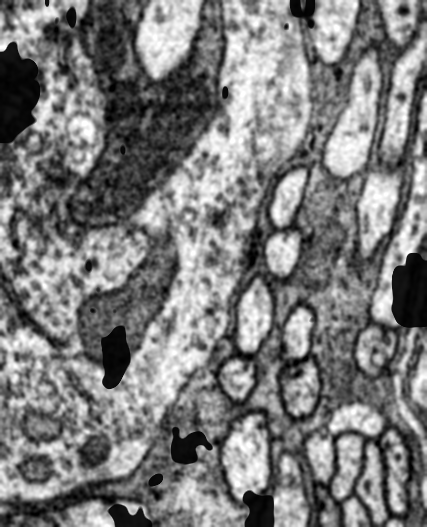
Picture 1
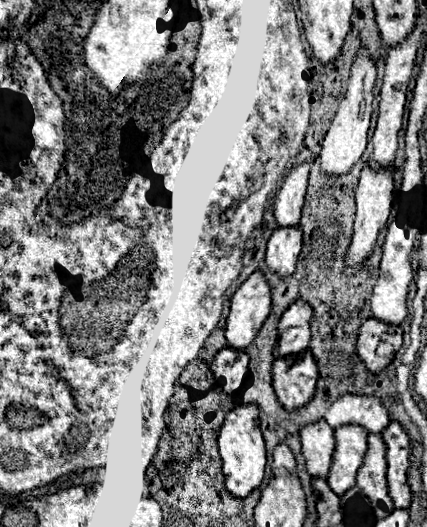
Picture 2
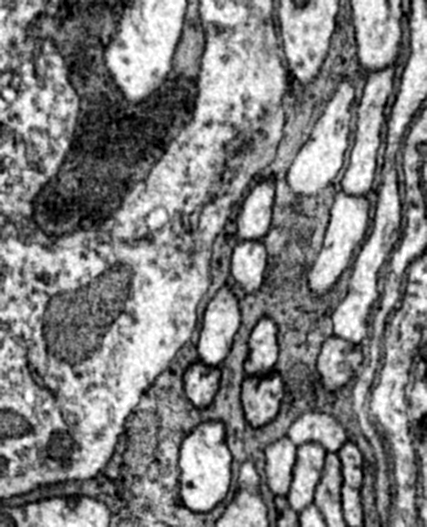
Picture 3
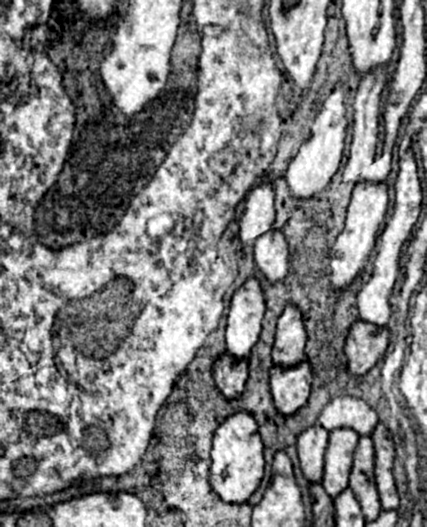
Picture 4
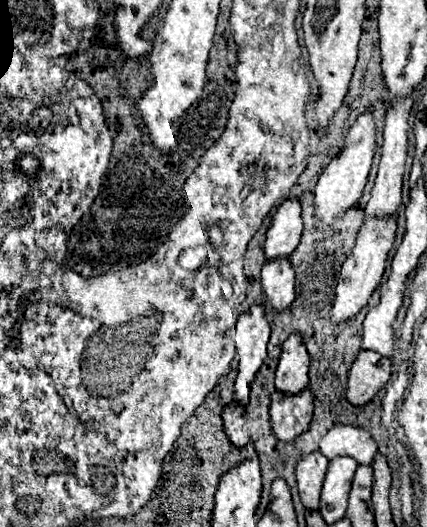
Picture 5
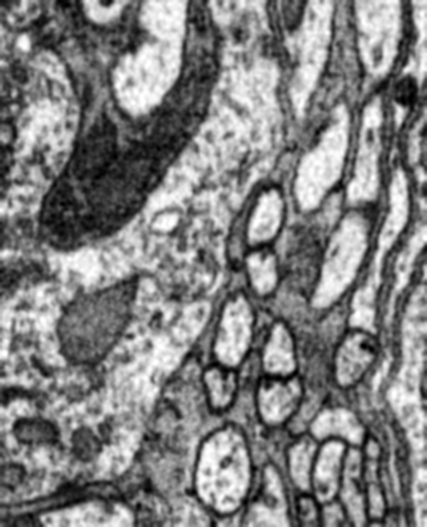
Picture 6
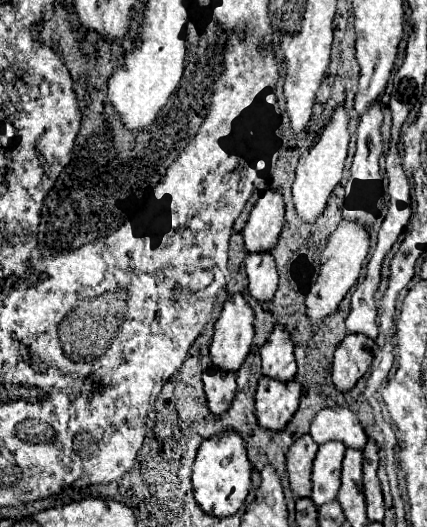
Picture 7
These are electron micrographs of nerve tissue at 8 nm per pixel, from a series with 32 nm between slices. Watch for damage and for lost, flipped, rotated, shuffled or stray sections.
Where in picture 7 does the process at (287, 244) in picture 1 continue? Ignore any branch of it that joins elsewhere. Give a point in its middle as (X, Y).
(262, 275)

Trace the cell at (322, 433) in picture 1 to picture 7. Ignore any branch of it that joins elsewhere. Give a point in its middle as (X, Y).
(300, 457)

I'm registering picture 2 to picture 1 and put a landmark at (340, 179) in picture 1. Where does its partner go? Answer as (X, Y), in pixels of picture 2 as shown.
(339, 170)

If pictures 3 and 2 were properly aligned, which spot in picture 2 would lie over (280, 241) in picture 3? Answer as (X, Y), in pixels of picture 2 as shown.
(313, 229)

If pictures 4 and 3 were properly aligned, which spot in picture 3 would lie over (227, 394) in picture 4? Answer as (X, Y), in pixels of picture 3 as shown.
(196, 405)

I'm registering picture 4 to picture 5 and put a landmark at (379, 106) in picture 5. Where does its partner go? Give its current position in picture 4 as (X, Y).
(347, 91)

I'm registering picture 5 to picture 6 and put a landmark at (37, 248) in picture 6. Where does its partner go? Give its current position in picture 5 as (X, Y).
(61, 280)

